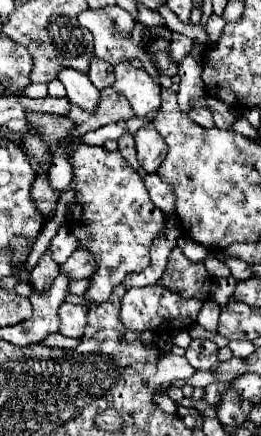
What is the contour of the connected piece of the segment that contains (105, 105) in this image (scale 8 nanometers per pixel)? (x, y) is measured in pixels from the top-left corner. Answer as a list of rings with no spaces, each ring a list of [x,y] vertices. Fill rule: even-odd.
[[[105,88],[105,90],[101,90],[101,100],[93,114],[85,114],[85,110],[71,104],[69,118],[73,118],[73,122],[77,122],[77,130],[73,130],[73,134],[77,134],[77,138],[79,138],[85,132],[97,130],[105,124],[133,118],[133,110],[129,108],[129,102],[123,96],[115,94],[111,88]]]

